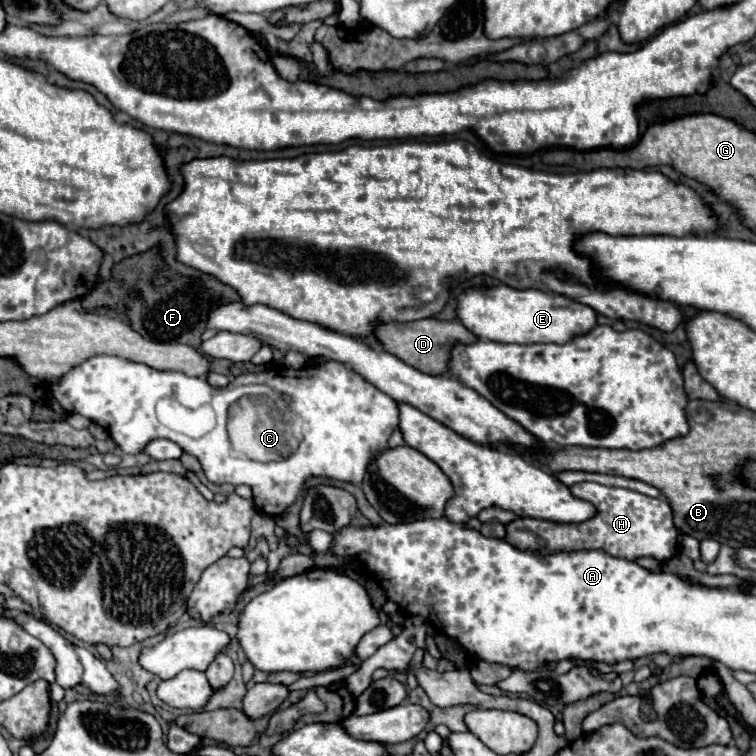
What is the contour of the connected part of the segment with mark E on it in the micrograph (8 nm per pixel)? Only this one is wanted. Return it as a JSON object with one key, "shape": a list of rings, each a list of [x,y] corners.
{"shape":[[[506,284],[468,288],[458,296],[456,320],[474,336],[506,344],[564,344],[576,334],[584,334],[596,326],[596,312],[566,296],[552,296],[542,290],[516,290]]]}

